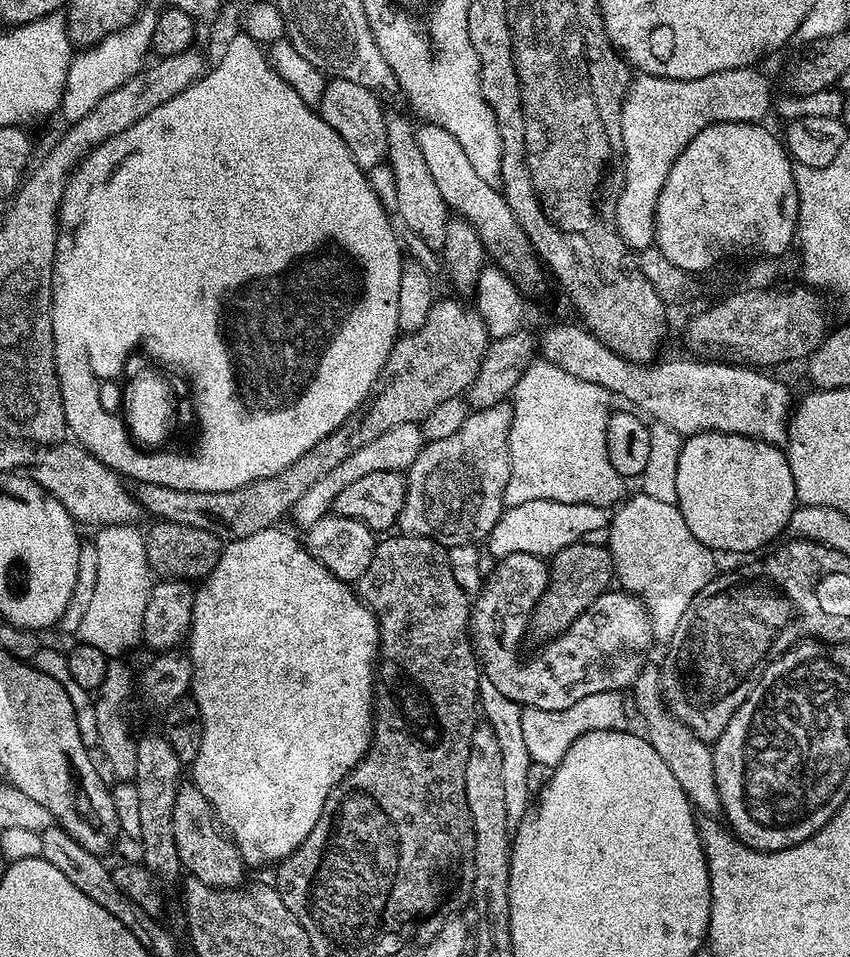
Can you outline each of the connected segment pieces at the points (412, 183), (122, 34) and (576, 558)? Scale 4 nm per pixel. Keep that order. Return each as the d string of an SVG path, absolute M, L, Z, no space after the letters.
M388 120L388 155L387 163L394 170L394 182L398 182L398 206L396 212L404 219L404 224L425 244L428 248L440 250L443 246L443 238L446 237L446 228L450 219L450 209L445 204L442 194L438 194L438 186L434 184L434 178L430 176L430 170L426 168L426 158L422 156L422 150L418 150L416 133L413 125L408 125L404 120Z
M148 7L141 9L139 15L122 30L99 41L89 48L81 49L71 62L67 71L66 86L63 88L63 100L60 103L61 117L73 124L86 116L106 96L118 86L124 85L130 77L143 69L142 56L151 53L154 28L159 13Z
M581 542L571 544L562 550L558 550L550 560L550 575L548 577L548 589L540 595L536 609L532 612L530 621L531 635L536 635L541 642L555 640L562 635L578 619L595 600L604 592L609 591L614 584L614 569L612 567L612 553L603 543Z

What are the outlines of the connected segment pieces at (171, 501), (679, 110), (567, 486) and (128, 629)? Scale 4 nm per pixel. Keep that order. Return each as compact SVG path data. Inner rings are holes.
M312 458L305 459L303 463L294 464L292 467L282 470L265 480L255 480L244 488L239 488L233 492L195 492L194 490L170 490L170 486L154 486L153 484L136 484L134 495L140 502L140 507L145 513L148 512L157 521L169 520L178 522L182 526L194 526L198 530L210 530L221 542L231 542L250 538L252 534L258 534L267 528L275 528L281 522L283 516L287 517L292 508L315 480L320 476L321 465L318 466Z
M759 67L722 70L706 78L675 80L661 76L633 75L622 106L624 185L616 192L616 230L628 248L651 248L656 242L658 194L670 166L686 150L690 138L711 124L763 121L774 104L772 88Z
M536 358L522 374L522 378L518 378L518 386L512 391L510 400L510 478L504 495L505 505L514 508L535 500L576 504L576 488L580 488L580 484L576 484L576 480L580 480L580 460L588 460L588 464L584 464L584 472L596 472L596 456L608 451L606 436L600 436L600 428L608 428L608 417L614 411L612 393L594 382L582 382L582 378L566 374L566 370L554 366L549 360Z
M105 524L99 529L100 532L94 537L97 550L97 574L96 587L84 620L76 633L77 639L86 645L94 646L95 649L108 658L118 658L125 655L124 652L141 643L143 636L142 617L146 610L148 595L154 583L154 573L146 558L146 546L144 545L145 533L139 532L139 527L131 524Z

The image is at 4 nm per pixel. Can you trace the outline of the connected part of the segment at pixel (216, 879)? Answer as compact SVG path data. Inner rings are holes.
M195 786L183 789L181 795L174 798L174 846L178 846L180 867L191 879L200 880L211 888L235 888L243 885L246 865L240 857L236 844L218 827L215 812L212 811L210 802Z

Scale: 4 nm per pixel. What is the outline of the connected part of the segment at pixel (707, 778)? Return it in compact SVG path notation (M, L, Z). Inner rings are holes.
M641 671L634 681L635 688L636 708L644 715L644 724L648 727L646 739L652 743L654 750L658 750L658 755L664 759L666 766L670 766L674 778L678 778L678 786L682 786L693 805L701 813L719 813L720 795L716 789L713 749L705 741L699 740L678 717L665 708L664 698L660 694L660 678L655 671Z

